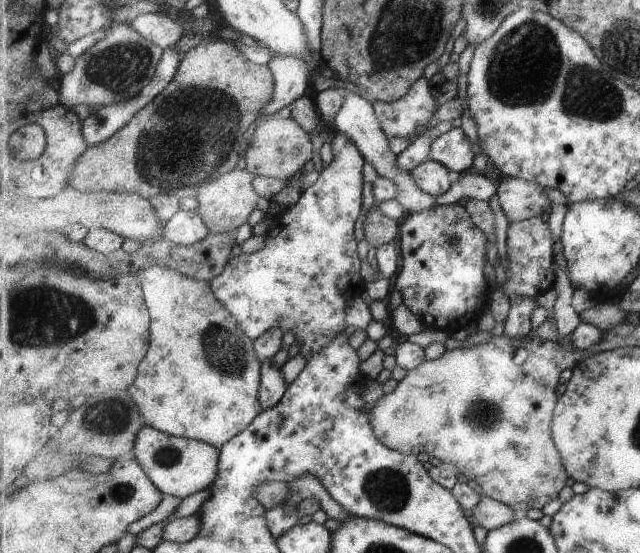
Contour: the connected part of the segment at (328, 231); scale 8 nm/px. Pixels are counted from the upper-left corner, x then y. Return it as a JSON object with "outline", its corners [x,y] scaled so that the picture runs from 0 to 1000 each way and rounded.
{"outline":[[[530,241],[525,251],[519,257],[522,266],[523,286],[522,291],[502,313],[500,325],[494,333],[488,333],[481,345],[469,353],[455,376],[444,376],[434,385],[427,400],[427,416],[419,423],[417,447],[402,458],[380,456],[373,463],[364,467],[353,488],[344,501],[338,501],[330,512],[342,541],[356,552],[356,559],[363,562],[363,570],[369,573],[375,595],[391,608],[394,615],[400,617],[406,609],[417,604],[420,599],[430,595],[441,595],[444,602],[456,599],[466,617],[472,620],[470,635],[491,646],[500,642],[500,635],[506,635],[516,620],[525,620],[525,613],[531,613],[531,606],[538,602],[548,602],[555,588],[541,584],[541,552],[550,552],[553,541],[564,537],[570,539],[578,523],[578,512],[569,501],[569,486],[566,486],[566,468],[563,468],[563,447],[559,447],[559,432],[556,432],[556,414],[559,414],[559,396],[566,389],[566,374],[569,374],[569,298],[573,289],[566,278],[566,273],[558,266],[555,257],[550,257],[539,242]]]}

